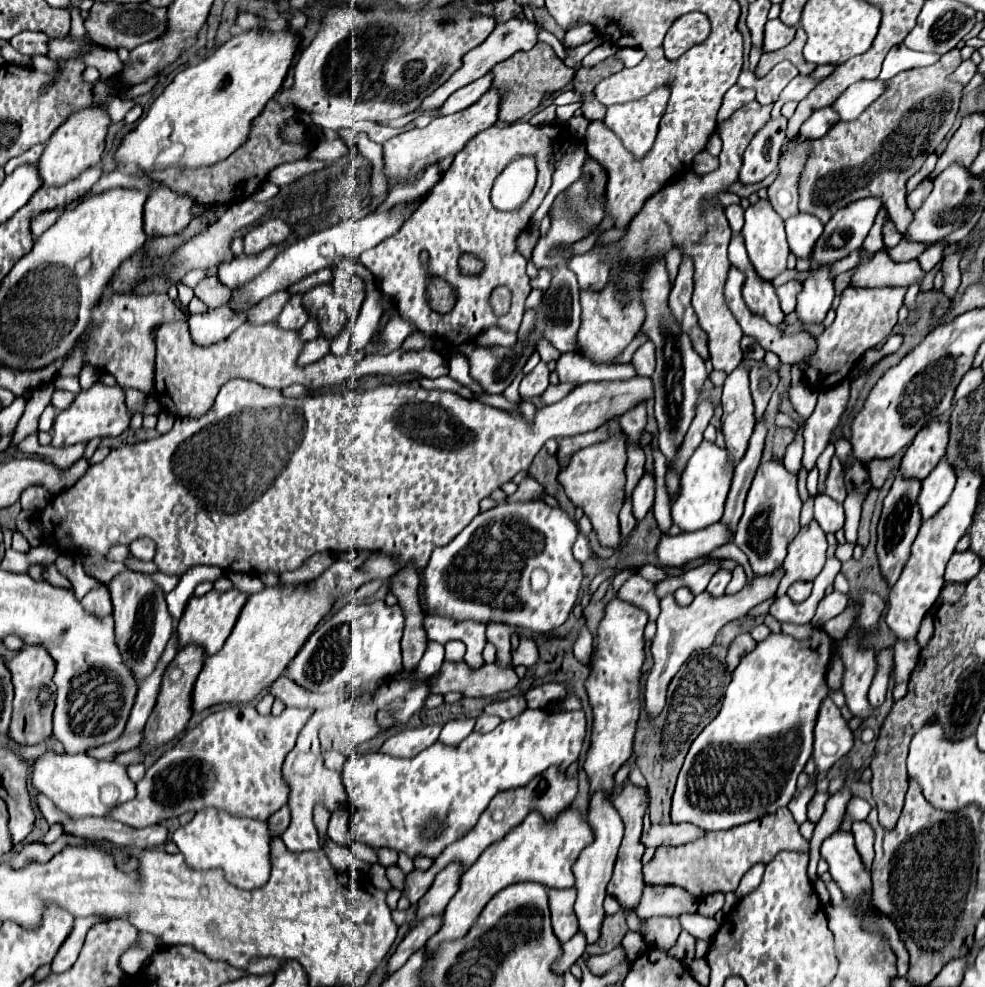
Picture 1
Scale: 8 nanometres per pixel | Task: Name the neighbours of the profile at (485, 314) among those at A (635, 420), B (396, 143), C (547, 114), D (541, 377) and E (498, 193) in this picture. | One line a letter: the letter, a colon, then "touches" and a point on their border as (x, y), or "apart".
A: apart
B: touches (473, 138)
C: touches (540, 125)
D: apart
E: touches (502, 171)

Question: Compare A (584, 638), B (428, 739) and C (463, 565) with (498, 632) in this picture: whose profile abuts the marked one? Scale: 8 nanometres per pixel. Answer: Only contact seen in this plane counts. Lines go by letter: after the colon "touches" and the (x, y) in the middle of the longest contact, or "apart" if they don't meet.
A: apart
B: apart
C: touches (500, 621)

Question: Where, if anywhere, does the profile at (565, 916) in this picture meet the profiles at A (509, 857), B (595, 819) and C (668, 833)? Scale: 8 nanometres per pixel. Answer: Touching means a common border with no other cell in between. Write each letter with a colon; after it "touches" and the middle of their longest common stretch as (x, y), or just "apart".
A: touches (561, 889)
B: touches (573, 909)
C: apart

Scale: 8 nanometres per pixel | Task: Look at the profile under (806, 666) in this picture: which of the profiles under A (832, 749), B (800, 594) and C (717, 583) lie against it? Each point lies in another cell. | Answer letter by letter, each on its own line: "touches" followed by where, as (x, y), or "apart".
A: touches (814, 726)
B: apart
C: apart

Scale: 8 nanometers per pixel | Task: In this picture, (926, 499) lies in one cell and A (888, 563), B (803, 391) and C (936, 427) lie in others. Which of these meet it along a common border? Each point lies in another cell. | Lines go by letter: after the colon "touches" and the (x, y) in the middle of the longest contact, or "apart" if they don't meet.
A: touches (918, 503)
B: apart
C: touches (932, 469)

